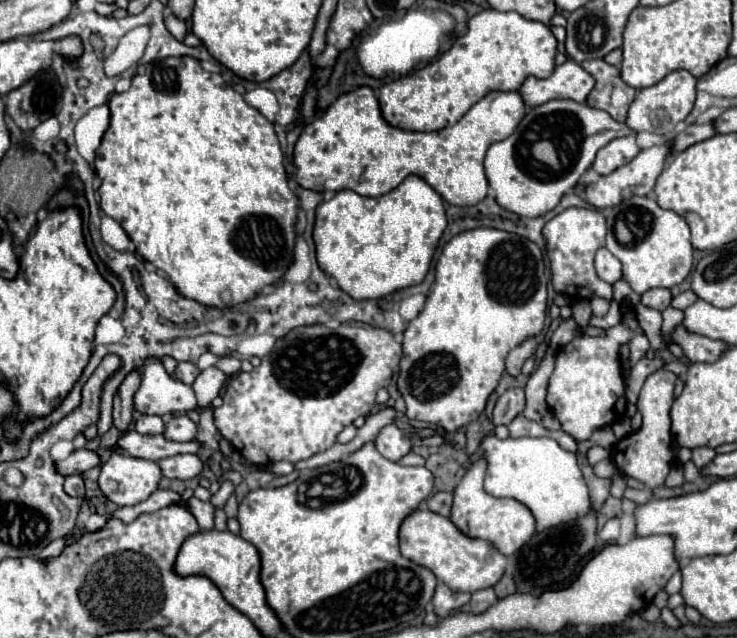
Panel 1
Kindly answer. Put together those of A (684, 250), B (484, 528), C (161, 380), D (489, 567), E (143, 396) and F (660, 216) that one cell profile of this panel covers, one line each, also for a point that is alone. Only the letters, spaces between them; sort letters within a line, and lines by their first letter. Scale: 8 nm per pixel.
A F
B
C E
D

